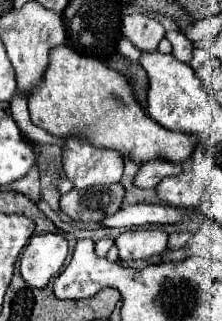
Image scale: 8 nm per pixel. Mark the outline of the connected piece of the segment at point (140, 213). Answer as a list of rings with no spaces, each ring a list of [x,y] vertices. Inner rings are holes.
[[[134,203],[122,207],[118,213],[104,217],[100,221],[102,227],[134,227],[134,225],[164,225],[182,221],[182,211],[166,205],[150,205],[150,203]]]

